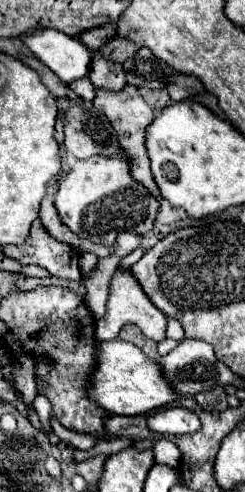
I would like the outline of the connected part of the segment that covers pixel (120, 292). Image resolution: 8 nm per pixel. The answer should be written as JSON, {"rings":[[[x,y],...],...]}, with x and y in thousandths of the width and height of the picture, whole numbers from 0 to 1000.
{"rings":[[[478,543],[453,575],[445,575],[445,608],[437,608],[437,632],[429,640],[396,652],[396,669],[388,681],[404,693],[445,693],[469,689],[494,673],[494,665],[510,657],[551,657],[567,661],[567,669],[584,673],[592,685],[657,693],[673,685],[673,661],[682,661],[682,644],[673,636],[657,636],[616,612],[608,604],[592,604],[592,591],[576,587],[567,571],[543,563],[543,555],[527,555],[518,543]]]}

